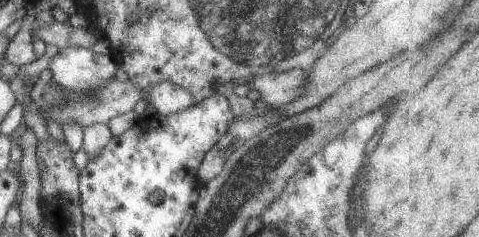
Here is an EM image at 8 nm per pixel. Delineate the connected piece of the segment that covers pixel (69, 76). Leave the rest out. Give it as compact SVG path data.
M83 47L58 50L58 54L50 58L47 68L51 69L53 81L76 93L91 93L120 76L118 64L111 57Z

